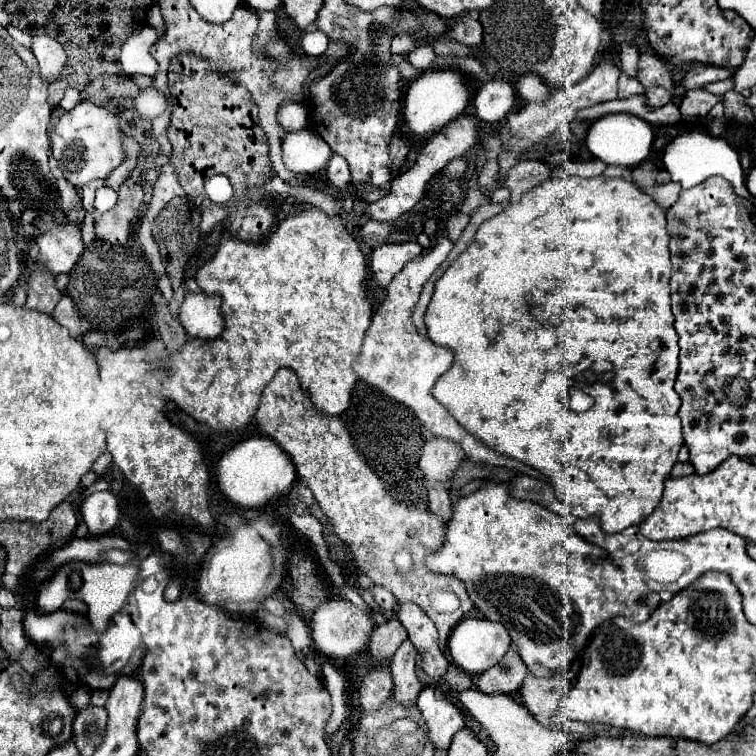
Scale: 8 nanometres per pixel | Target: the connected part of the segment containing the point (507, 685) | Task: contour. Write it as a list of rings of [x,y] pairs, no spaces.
[[[511,643],[501,663],[491,667],[479,677],[477,687],[483,693],[513,693],[523,685],[525,675],[527,675],[527,667],[519,657],[517,645]]]

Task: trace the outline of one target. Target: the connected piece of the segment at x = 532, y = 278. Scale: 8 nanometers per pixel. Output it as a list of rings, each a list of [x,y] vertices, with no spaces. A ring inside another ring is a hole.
[[[564,175],[563,177],[549,179],[545,181],[543,185],[531,189],[527,195],[523,195],[519,203],[509,203],[509,205],[505,207],[503,213],[499,213],[499,215],[487,219],[487,221],[477,229],[473,243],[471,243],[471,245],[469,245],[451,265],[449,265],[449,269],[443,273],[443,277],[435,283],[435,293],[433,293],[433,297],[431,297],[431,303],[429,303],[429,307],[427,307],[427,313],[425,313],[427,335],[429,335],[435,343],[445,345],[445,347],[453,349],[453,353],[455,353],[455,359],[453,359],[451,369],[449,369],[447,373],[443,373],[443,375],[437,379],[437,383],[435,383],[435,387],[433,387],[433,397],[435,397],[443,407],[447,407],[449,413],[451,413],[467,431],[475,433],[485,445],[489,445],[491,449],[497,449],[497,451],[503,453],[503,455],[509,455],[509,457],[513,457],[513,459],[519,459],[519,461],[531,465],[533,469],[541,471],[543,475],[547,475],[547,477],[553,481],[553,485],[555,485],[557,499],[560,501],[567,501],[575,517],[583,517],[583,519],[585,519],[585,517],[591,517],[591,515],[599,515],[599,517],[601,517],[601,527],[603,527],[607,533],[617,533],[617,531],[627,529],[629,525],[637,525],[637,523],[643,519],[643,515],[649,515],[649,513],[655,509],[655,505],[659,503],[659,499],[661,499],[661,495],[663,495],[663,481],[669,477],[671,467],[677,463],[677,453],[679,453],[679,449],[681,449],[681,445],[683,445],[683,437],[681,437],[681,419],[679,419],[679,415],[677,415],[677,413],[679,413],[679,407],[681,407],[681,399],[679,399],[677,391],[673,389],[675,379],[677,379],[677,371],[679,371],[679,345],[677,345],[677,331],[675,331],[675,327],[673,327],[675,317],[673,317],[673,313],[671,313],[671,303],[669,303],[669,281],[671,281],[671,267],[673,267],[673,265],[671,265],[671,253],[669,253],[669,239],[671,239],[671,237],[669,237],[669,233],[667,233],[667,217],[665,217],[665,215],[667,215],[667,211],[665,211],[661,205],[657,205],[657,203],[653,201],[651,195],[643,193],[643,191],[637,187],[637,183],[627,181],[627,179],[607,179],[607,177],[603,177],[603,175],[593,177],[593,179],[583,179],[583,177],[575,177],[575,175]],[[573,387],[585,391],[587,395],[591,395],[591,397],[595,399],[595,405],[593,405],[591,409],[583,411],[583,413],[575,413],[575,411],[567,405],[567,403],[569,403],[569,389],[573,389]]]

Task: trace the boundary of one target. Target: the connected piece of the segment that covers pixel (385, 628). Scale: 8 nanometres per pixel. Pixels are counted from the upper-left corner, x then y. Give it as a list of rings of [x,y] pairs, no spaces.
[[[389,619],[387,623],[375,627],[375,635],[371,637],[369,651],[375,659],[389,659],[405,639],[407,639],[407,631],[399,623],[399,619]]]

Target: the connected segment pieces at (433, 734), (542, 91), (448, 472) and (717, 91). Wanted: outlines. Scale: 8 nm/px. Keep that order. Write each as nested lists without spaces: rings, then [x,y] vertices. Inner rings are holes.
[[[425,687],[419,693],[417,707],[427,721],[429,737],[437,749],[447,749],[453,735],[465,727],[461,711],[445,697],[439,697],[433,687]]]
[[[523,75],[513,87],[525,101],[539,101],[547,97],[547,85],[537,75]]]
[[[433,437],[423,445],[423,455],[419,461],[419,469],[427,479],[427,487],[447,481],[453,477],[455,469],[463,461],[465,453],[459,443],[443,437]]]
[[[731,79],[717,81],[717,83],[707,83],[707,85],[705,85],[705,91],[713,93],[713,95],[719,95],[719,97],[723,97],[729,89],[731,89]]]

